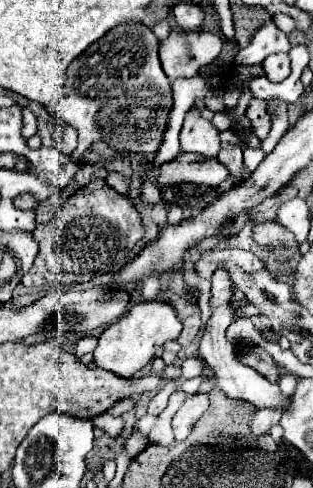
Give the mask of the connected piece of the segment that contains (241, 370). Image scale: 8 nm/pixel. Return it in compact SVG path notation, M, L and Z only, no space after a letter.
M215 270L211 278L211 298L209 298L211 318L207 322L205 334L199 344L199 352L203 354L209 368L213 370L213 376L203 382L197 393L209 393L212 388L221 388L229 398L251 402L255 408L281 408L283 412L287 412L287 408L291 406L291 398L281 394L279 384L269 382L265 376L261 376L251 366L241 364L236 358L236 345L227 341L227 326L233 322L233 314L235 314L235 310L231 308L231 300L233 300L233 282L229 274L225 270Z

